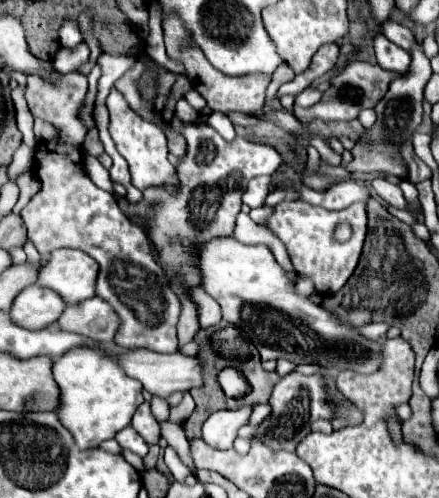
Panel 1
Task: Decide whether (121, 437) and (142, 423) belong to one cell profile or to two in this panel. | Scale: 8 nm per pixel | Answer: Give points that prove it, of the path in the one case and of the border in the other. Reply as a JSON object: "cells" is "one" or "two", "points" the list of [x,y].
{"cells":"two","points":[[130,425],[142,436],[151,449]]}

